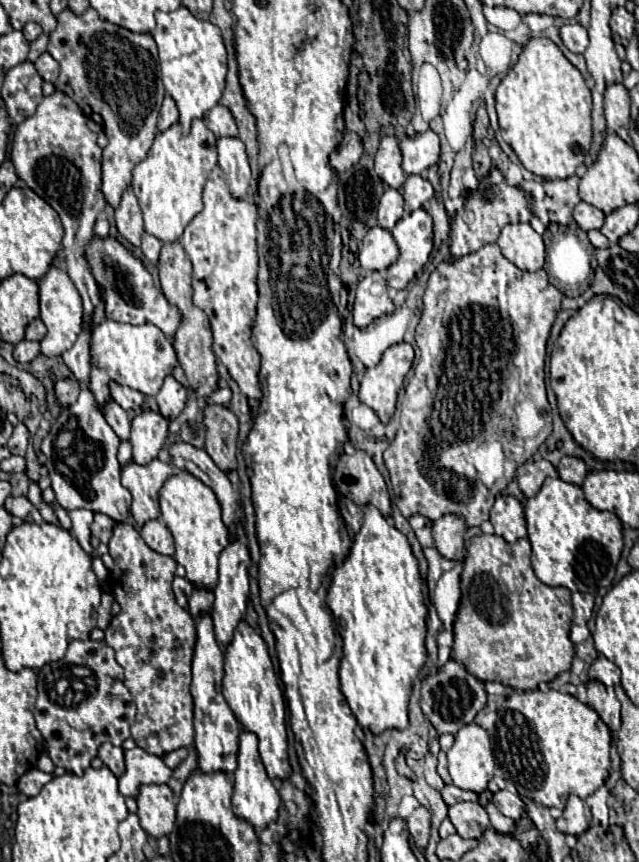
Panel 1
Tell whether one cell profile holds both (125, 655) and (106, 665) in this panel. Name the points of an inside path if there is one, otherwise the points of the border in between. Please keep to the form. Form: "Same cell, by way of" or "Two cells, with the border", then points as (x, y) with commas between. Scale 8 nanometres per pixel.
Two cells, with the border (104, 640), (115, 651), (116, 661), (124, 669), (126, 687), (128, 687), (136, 702), (137, 713), (135, 720), (131, 724), (131, 736)

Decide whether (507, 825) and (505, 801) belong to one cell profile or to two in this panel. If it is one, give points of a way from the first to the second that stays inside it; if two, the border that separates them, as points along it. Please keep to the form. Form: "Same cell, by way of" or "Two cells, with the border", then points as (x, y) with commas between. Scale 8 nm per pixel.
Two cells, with the border (491, 800), (504, 817), (509, 817), (515, 822)

